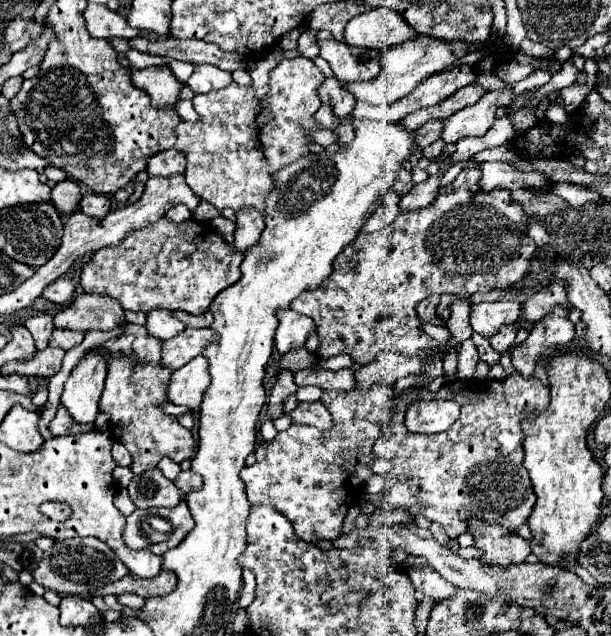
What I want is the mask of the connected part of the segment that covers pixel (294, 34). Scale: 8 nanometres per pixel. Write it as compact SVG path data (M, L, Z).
M295 28L295 30L287 32L287 34L281 38L281 48L283 48L283 50L295 50L295 48L297 48L297 38L299 38L301 30L303 30L303 28Z

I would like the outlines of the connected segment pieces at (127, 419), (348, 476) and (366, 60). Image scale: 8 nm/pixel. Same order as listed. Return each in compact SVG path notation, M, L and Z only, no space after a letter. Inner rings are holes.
M129 324L125 334L103 344L103 354L107 356L109 372L105 380L103 396L99 398L99 410L111 416L113 440L121 442L131 452L131 470L141 474L153 470L161 458L171 458L181 464L193 456L195 440L191 430L183 428L175 416L163 414L159 408L165 402L165 388L169 384L171 370L159 366L161 360L161 340L147 334L145 326Z
M377 384L367 392L323 392L321 400L333 416L333 430L321 432L313 426L291 424L279 432L273 440L265 442L265 458L253 466L241 470L247 498L251 506L273 506L295 528L295 534L303 542L317 544L321 540L335 540L341 534L341 526L349 506L353 506L369 476L373 476L369 464L373 462L373 444L379 438L379 412L391 398L391 386ZM339 436L345 438L351 450L341 450L339 462L335 446Z
M319 40L319 48L339 82L363 82L379 74L379 50L351 48L339 40Z

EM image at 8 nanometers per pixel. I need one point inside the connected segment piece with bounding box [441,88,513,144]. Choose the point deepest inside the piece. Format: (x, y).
(475, 120)

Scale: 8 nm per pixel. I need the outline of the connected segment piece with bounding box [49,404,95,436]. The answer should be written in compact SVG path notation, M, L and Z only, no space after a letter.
M61 404L59 410L57 410L57 416L55 416L55 418L51 420L51 424L49 424L49 430L53 432L53 436L67 436L67 434L91 432L91 430L95 430L95 426L83 426L81 422L75 422L75 420L67 414L65 406Z

